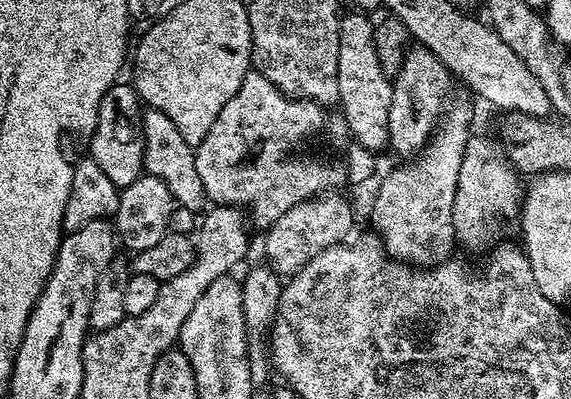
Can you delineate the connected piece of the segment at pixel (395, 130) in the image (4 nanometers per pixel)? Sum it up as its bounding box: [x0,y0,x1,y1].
[387,47,449,158]

